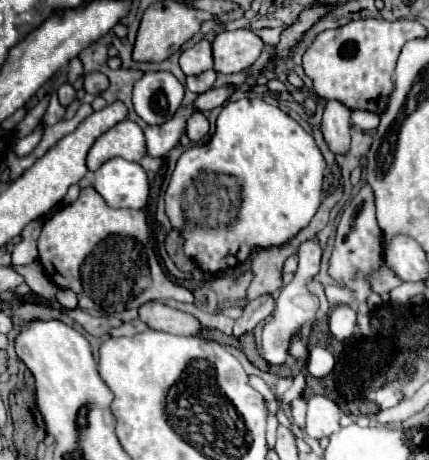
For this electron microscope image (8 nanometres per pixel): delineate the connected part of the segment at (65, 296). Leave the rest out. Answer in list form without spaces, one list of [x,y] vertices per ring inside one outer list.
[[[59,288],[59,290],[57,290],[57,300],[59,300],[59,304],[65,306],[65,308],[77,308],[77,306],[79,306],[77,294],[73,294],[73,290],[63,290],[63,288]]]

